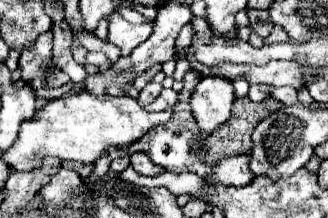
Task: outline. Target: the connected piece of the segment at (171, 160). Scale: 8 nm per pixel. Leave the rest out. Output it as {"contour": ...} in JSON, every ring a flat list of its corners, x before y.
{"contour":[[189,71,183,79,185,87,181,89,179,93,179,103,173,107,173,117,171,121,167,121,165,125,159,125,155,129,151,129,143,139,139,139,139,143,131,145,129,149,111,149,107,155,103,155,101,159,95,161,95,173,107,173,111,161,115,157,121,157,123,151,127,155,131,155,133,151,145,151,145,153,159,153,159,147,161,147,161,153,163,153,163,161,159,161,159,165,163,165,163,169,167,171,173,171,173,173,181,173,181,171,191,171,191,173,197,173,199,177,207,175,207,169,209,165,217,163,219,159,223,157,229,157,229,155,239,155,239,153,249,153,251,151,251,133,253,129,257,127,257,123,261,119,265,119,267,115,271,115,273,111,281,109,283,103,275,101,275,99,265,99,261,103,253,103,249,101,249,97,243,97,243,99,235,99,233,103,233,111,231,111,231,117,229,121,225,121,215,133,211,135,201,135,197,125,195,125,195,119,193,119,193,113,191,113,191,107,189,107,189,97,195,89,199,81,199,75,195,71]]}

